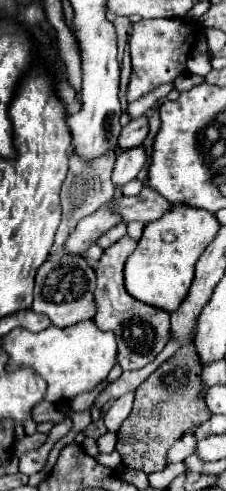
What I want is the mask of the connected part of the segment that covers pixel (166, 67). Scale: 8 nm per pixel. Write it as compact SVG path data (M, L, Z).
M142 19L134 23L130 35L130 55L132 55L132 75L126 91L128 103L140 99L142 95L154 91L164 83L172 83L180 73L186 71L186 59L200 41L202 33L198 23L184 19Z

